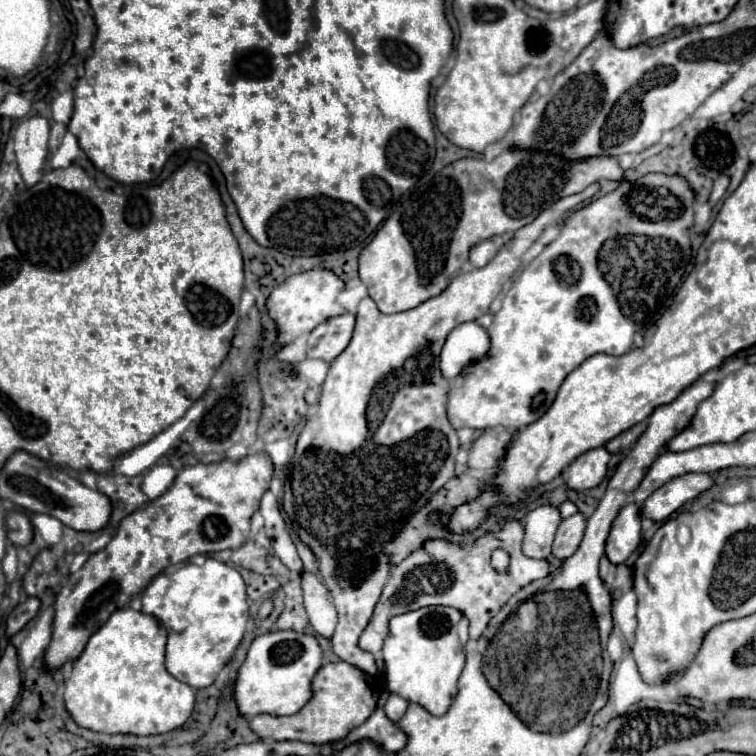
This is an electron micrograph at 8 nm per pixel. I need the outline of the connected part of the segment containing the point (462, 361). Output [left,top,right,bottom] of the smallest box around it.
[440,321,490,379]

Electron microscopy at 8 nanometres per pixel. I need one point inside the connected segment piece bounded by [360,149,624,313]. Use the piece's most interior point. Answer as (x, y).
(413, 256)

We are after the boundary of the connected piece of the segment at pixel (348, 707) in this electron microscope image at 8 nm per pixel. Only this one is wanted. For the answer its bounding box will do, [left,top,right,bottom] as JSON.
[250,663,380,745]

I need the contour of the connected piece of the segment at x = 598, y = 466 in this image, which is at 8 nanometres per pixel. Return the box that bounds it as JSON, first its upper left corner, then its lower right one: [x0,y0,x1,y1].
[566,447,610,491]

